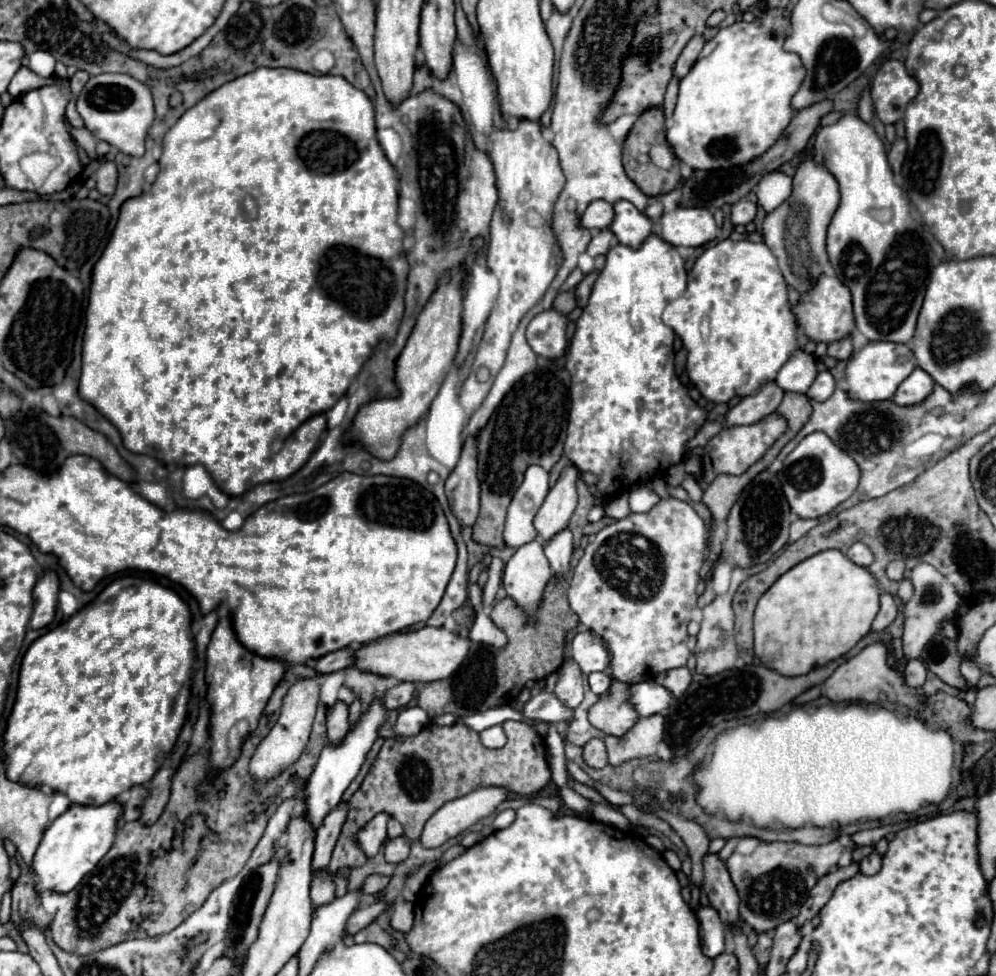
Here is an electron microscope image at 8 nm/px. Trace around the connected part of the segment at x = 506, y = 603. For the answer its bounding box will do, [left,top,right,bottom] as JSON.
[417,582,579,716]

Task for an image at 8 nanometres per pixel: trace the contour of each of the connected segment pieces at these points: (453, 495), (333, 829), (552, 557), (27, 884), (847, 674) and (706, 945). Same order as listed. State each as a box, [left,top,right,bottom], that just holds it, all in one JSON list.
[[445,436,481,526],[311,800,347,872],[545,530,573,580],[11,852,51,930],[821,642,923,708],[699,908,725,958]]

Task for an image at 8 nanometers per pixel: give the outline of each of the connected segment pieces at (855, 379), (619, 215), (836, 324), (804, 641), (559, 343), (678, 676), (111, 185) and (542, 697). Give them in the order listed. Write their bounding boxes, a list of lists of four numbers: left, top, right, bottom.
[[845,342,915,402],[609,200,651,248],[793,276,855,342],[755,550,879,676],[527,310,567,360],[655,668,691,698],[95,162,117,194],[523,692,573,722]]

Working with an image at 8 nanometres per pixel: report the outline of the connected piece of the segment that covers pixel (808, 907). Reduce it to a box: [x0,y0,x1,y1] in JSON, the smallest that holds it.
[795,862,859,928]

